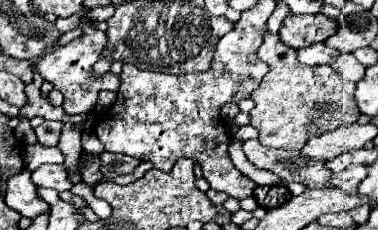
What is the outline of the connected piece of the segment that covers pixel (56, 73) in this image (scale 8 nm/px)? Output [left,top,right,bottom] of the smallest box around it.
[35,18,121,114]

